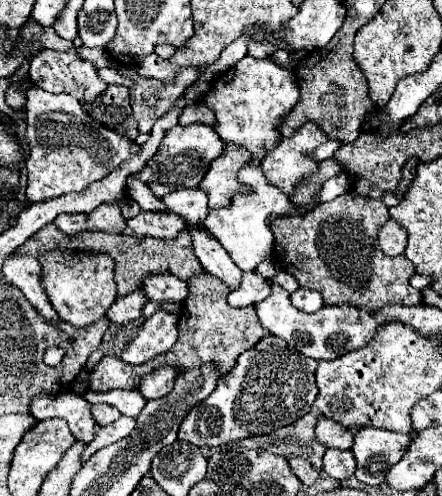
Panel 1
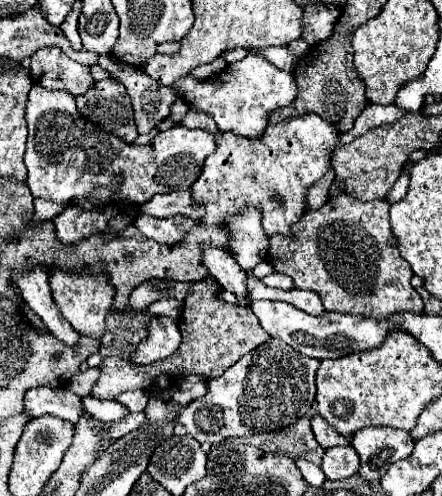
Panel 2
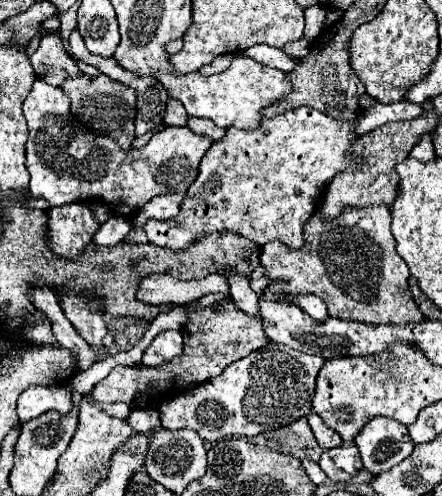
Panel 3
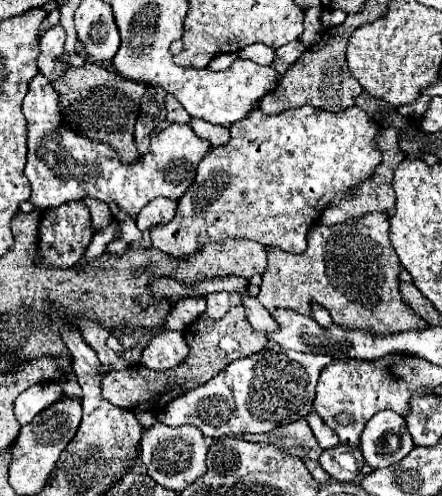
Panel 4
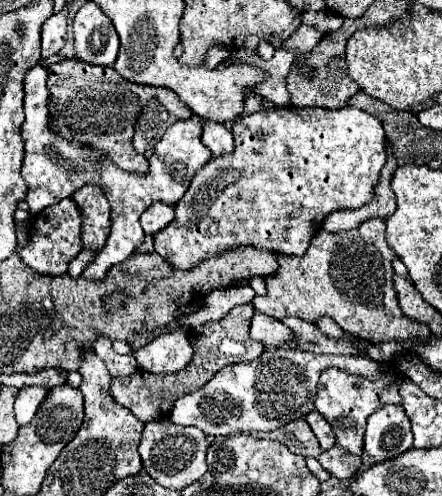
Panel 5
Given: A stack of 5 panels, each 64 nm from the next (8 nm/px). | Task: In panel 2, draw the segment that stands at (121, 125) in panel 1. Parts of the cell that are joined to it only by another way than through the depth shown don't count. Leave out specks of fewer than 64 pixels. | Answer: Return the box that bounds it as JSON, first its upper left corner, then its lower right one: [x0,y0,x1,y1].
[76,80,138,144]

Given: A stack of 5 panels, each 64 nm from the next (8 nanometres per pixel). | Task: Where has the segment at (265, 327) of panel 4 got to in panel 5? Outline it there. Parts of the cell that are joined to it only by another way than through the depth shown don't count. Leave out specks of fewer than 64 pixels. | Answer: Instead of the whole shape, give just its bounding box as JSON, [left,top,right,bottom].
[250,310,292,348]

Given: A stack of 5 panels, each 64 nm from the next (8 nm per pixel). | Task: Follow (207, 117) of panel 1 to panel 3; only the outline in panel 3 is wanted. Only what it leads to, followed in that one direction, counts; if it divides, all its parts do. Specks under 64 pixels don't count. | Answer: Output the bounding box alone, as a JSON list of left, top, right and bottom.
[186,116,224,142]

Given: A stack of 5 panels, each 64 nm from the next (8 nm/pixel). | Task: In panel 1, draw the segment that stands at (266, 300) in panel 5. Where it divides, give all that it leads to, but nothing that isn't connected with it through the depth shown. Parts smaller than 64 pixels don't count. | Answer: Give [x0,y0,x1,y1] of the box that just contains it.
[272,192,422,310]

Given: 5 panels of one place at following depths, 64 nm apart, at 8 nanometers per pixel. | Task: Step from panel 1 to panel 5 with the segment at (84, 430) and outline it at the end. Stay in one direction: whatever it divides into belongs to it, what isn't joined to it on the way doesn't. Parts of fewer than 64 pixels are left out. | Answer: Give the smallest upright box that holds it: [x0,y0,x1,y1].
[14,386,48,426]

